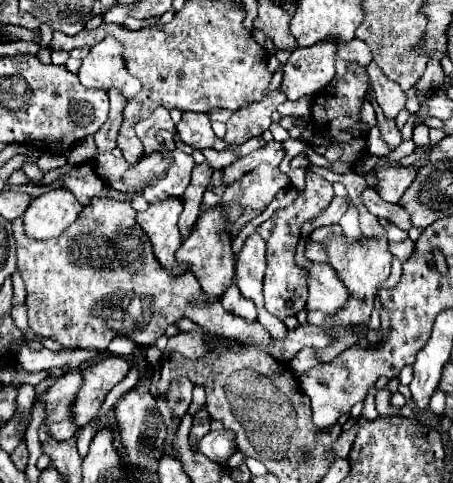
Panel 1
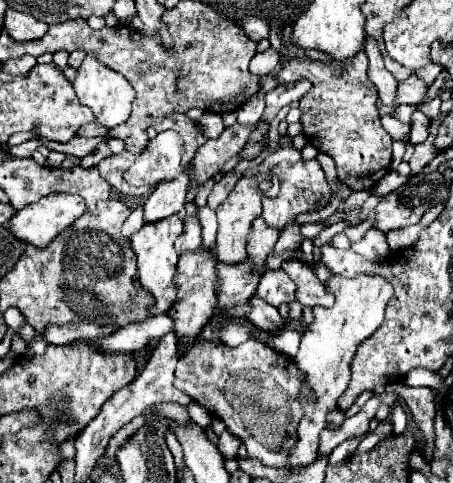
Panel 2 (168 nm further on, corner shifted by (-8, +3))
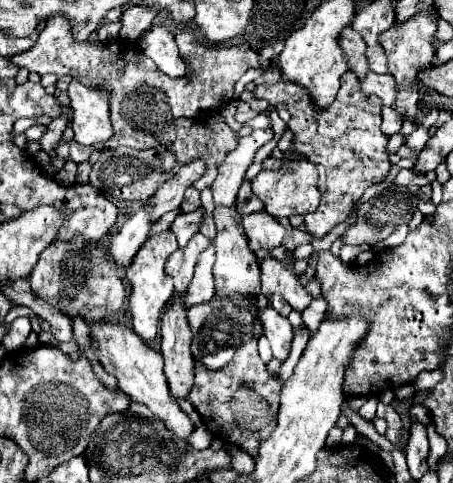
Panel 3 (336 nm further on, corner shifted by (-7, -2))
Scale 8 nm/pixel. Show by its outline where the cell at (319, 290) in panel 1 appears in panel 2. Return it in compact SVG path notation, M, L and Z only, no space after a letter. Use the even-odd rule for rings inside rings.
M290 259L282 265L282 269L290 275L290 279L296 283L296 297L304 307L332 307L334 297L326 291L324 283L316 277L312 267L302 263L300 259Z

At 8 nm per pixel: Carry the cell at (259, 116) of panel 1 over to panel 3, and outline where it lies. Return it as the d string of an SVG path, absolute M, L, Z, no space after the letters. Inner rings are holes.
M193 160L191 164L183 166L173 178L169 178L151 198L151 206L155 206L155 222L169 210L177 210L185 190L205 174L205 162Z

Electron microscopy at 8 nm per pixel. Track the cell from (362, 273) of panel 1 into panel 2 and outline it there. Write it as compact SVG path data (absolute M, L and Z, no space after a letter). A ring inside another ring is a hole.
M332 273L326 289L334 293L336 303L330 309L314 307L314 321L310 323L308 333L302 335L300 349L294 357L298 369L306 375L306 385L300 397L304 397L308 391L314 391L316 405L304 405L304 417L298 425L298 443L290 453L286 467L314 463L318 455L318 435L326 427L326 413L336 407L338 397L350 383L350 361L356 353L356 347L380 327L384 321L384 307L394 293L390 281L380 275L366 273L360 273L360 277L336 277Z

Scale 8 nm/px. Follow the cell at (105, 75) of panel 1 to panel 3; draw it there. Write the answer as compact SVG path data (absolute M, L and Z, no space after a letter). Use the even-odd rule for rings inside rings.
M73 80L67 88L67 94L73 110L73 140L81 146L95 146L107 142L113 136L107 92L87 88Z

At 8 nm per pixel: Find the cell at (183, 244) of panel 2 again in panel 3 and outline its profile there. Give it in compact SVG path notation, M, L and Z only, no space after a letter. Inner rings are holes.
M197 232L197 234L189 240L189 244L187 244L185 248L175 250L175 252L169 256L169 260L167 260L167 264L165 264L165 270L167 270L167 274L173 278L173 284L175 284L175 292L177 292L177 294L183 294L183 292L187 290L187 286L189 286L189 282L191 282L191 278L193 278L193 268L195 268L195 264L197 264L197 256L199 256L203 250L207 250L211 244L213 244L213 242L211 242L209 238L205 238L203 234Z

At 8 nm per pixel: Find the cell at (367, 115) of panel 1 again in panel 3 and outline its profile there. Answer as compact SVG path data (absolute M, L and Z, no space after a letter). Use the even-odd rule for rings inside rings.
M367 72L367 76L365 76L363 80L359 80L359 82L361 82L361 90L363 90L365 94L375 94L375 96L381 98L381 102L383 102L385 106L393 106L395 94L397 94L393 76Z

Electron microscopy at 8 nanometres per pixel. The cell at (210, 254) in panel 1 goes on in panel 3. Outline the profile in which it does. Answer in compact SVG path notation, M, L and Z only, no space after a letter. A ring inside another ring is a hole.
M175 294L173 306L165 310L161 320L161 356L165 360L165 376L175 400L185 398L193 386L193 358L189 352L191 330L187 324L187 308L183 298Z

